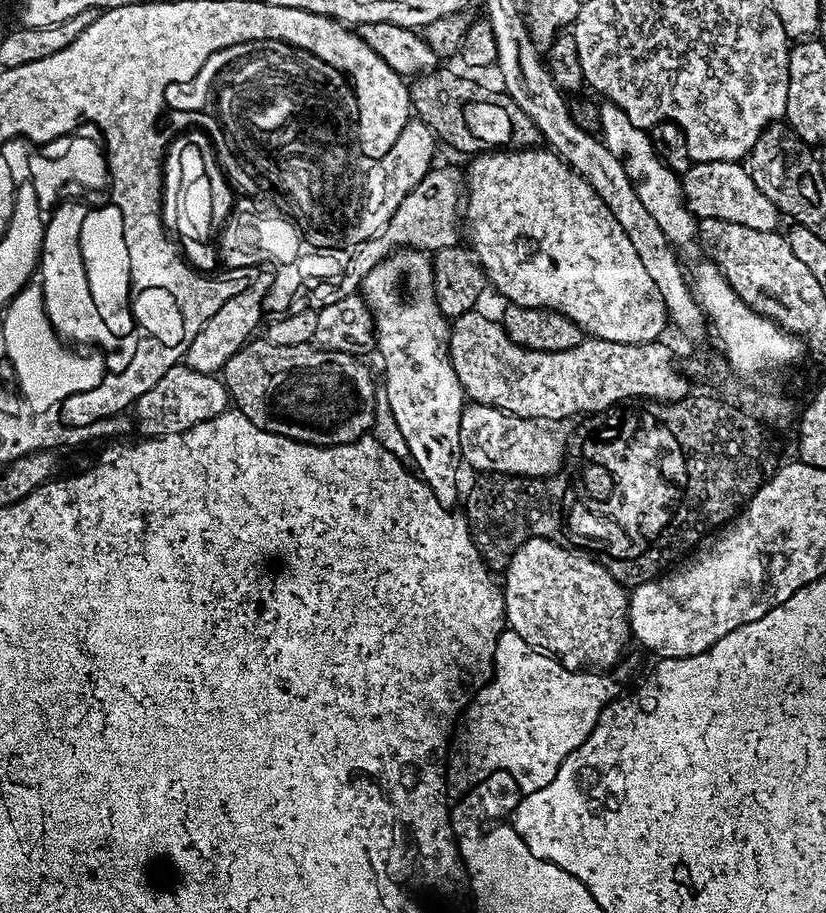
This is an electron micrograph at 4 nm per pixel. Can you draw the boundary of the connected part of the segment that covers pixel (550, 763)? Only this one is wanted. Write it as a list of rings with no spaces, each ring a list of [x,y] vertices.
[[[506,630],[498,638],[492,663],[492,679],[472,697],[450,741],[446,761],[449,793],[463,794],[490,774],[506,772],[516,779],[521,793],[542,790],[554,782],[554,774],[568,756],[590,738],[602,710],[621,695],[620,680],[604,670],[563,668],[547,652],[532,648],[518,634]]]

